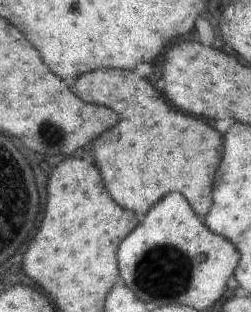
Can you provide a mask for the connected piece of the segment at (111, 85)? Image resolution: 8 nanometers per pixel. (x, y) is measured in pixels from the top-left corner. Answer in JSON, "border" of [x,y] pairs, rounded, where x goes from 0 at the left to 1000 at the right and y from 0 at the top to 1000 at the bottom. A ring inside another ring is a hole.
{"border":[[[402,215],[402,221],[378,221],[371,234],[323,240],[307,253],[307,266],[283,279],[283,292],[315,317],[331,317],[347,330],[418,337],[474,369],[466,401],[371,452],[378,529],[402,548],[418,606],[434,612],[442,638],[466,657],[482,657],[490,670],[546,676],[546,683],[586,683],[657,619],[705,612],[753,644],[753,657],[785,683],[785,696],[801,708],[817,702],[817,689],[841,663],[841,606],[849,606],[857,542],[880,516],[880,433],[841,401],[705,356],[578,253],[546,247],[522,228]]]}

